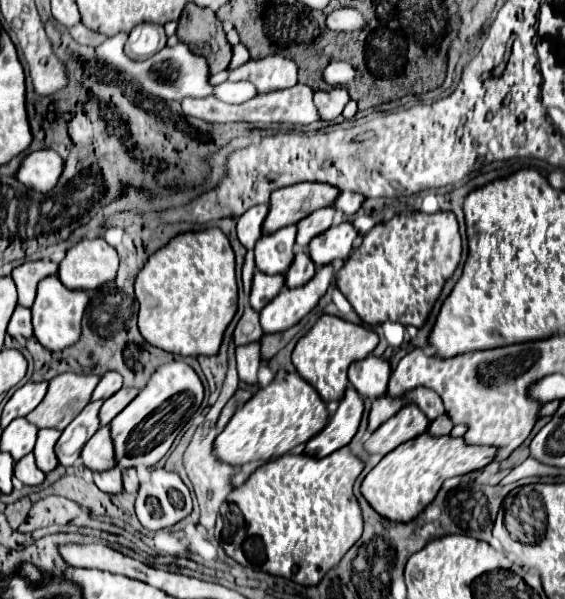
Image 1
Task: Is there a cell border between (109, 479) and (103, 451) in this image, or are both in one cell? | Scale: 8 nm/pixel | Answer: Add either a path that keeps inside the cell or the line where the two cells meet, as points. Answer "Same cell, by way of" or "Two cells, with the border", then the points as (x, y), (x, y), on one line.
Two cells, with the border (94, 471), (103, 472), (104, 470), (111, 470), (112, 468), (114, 468), (114, 466), (117, 465)

